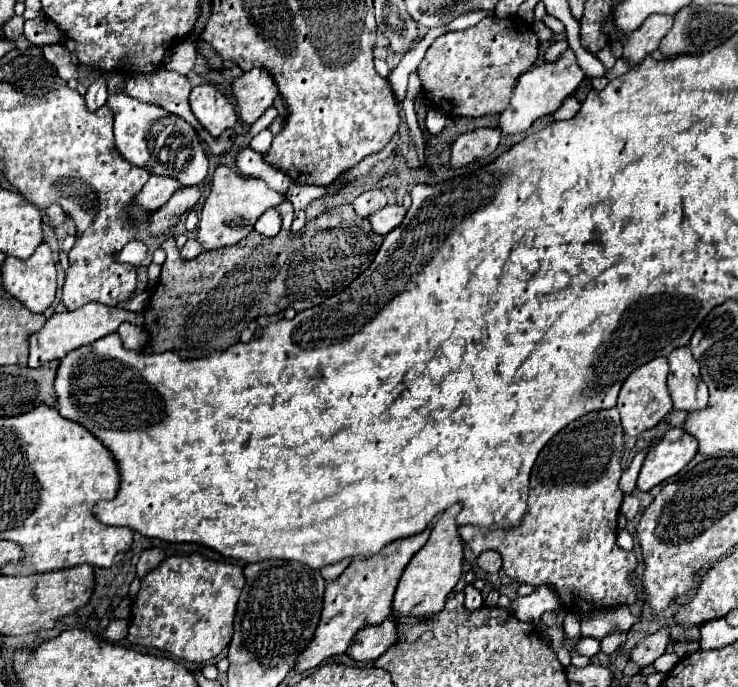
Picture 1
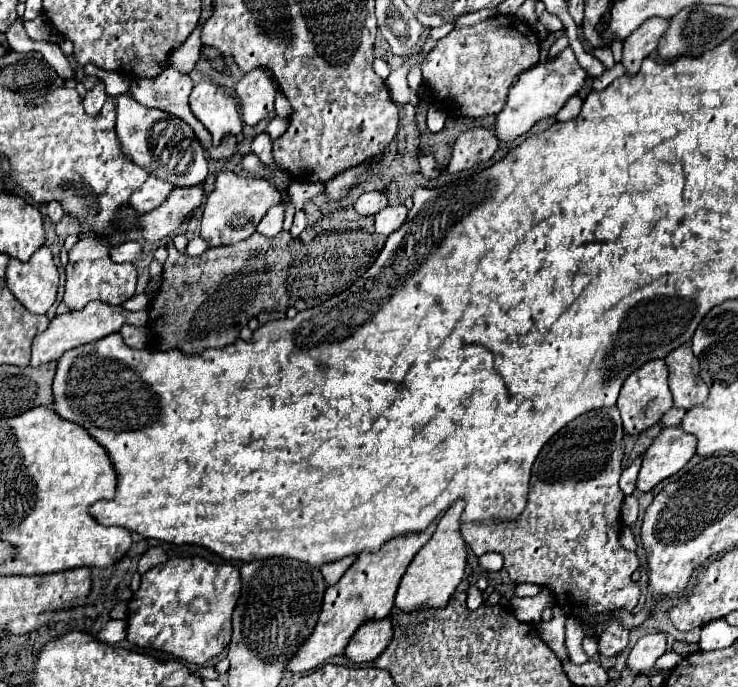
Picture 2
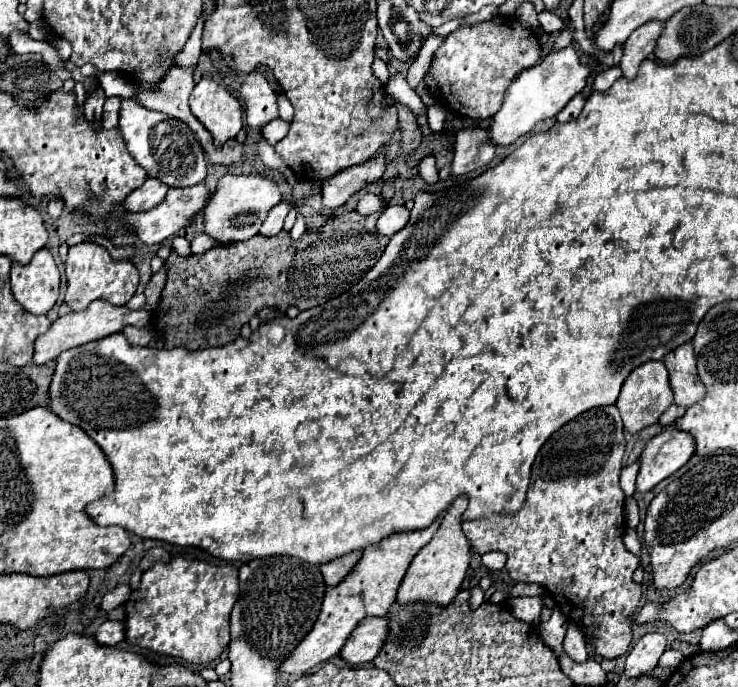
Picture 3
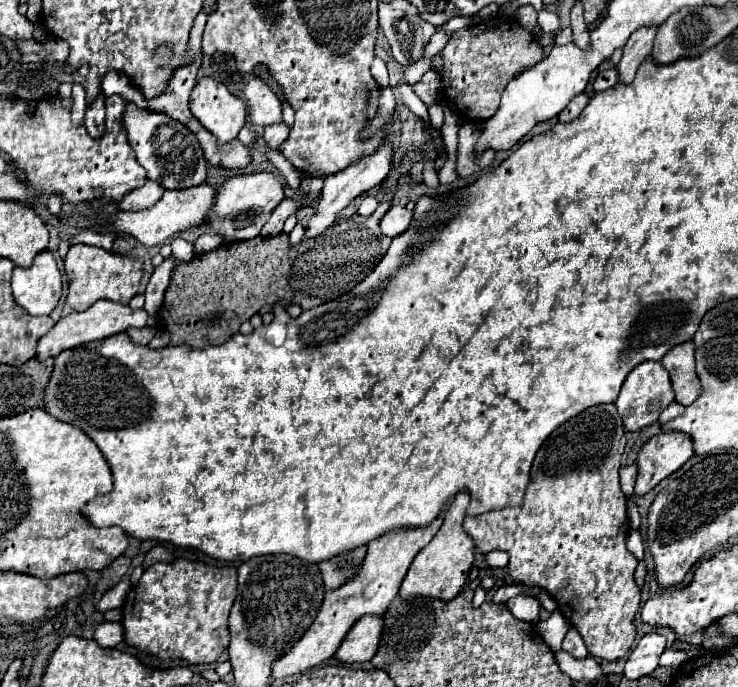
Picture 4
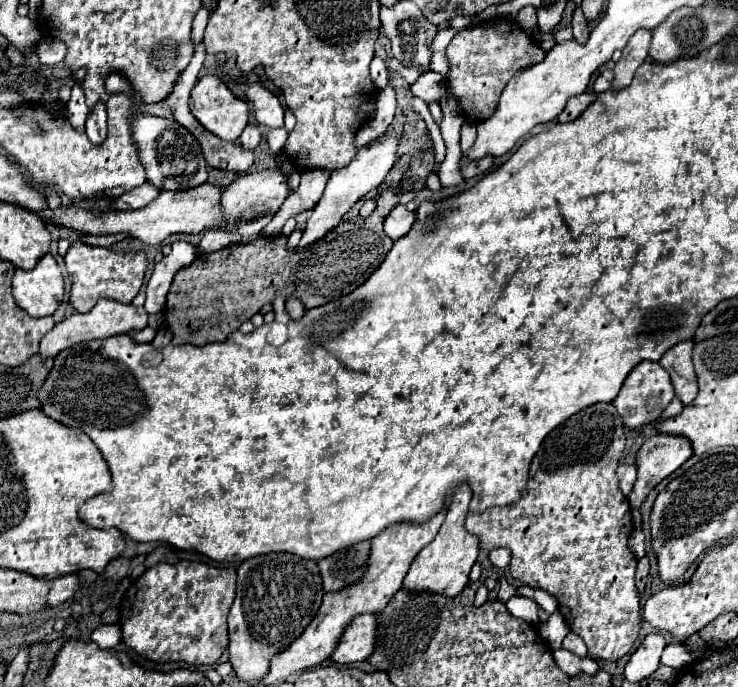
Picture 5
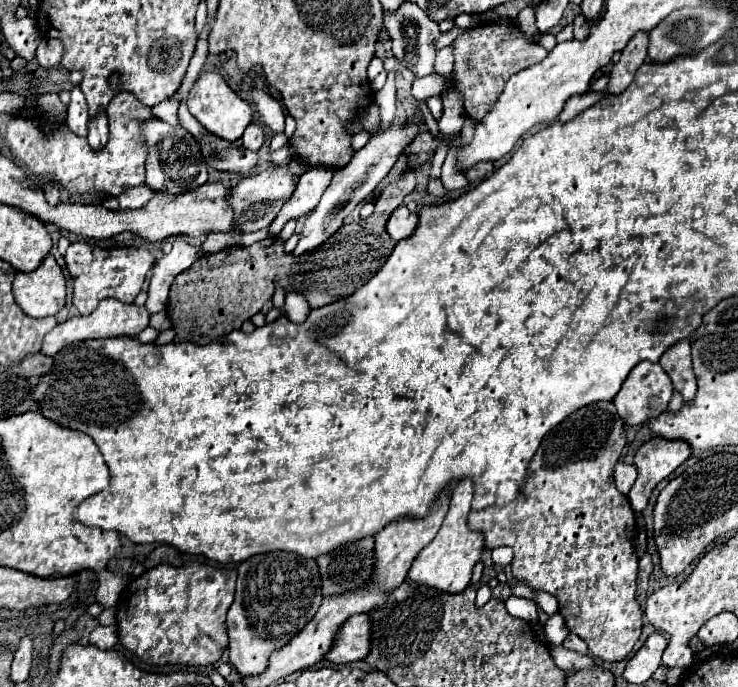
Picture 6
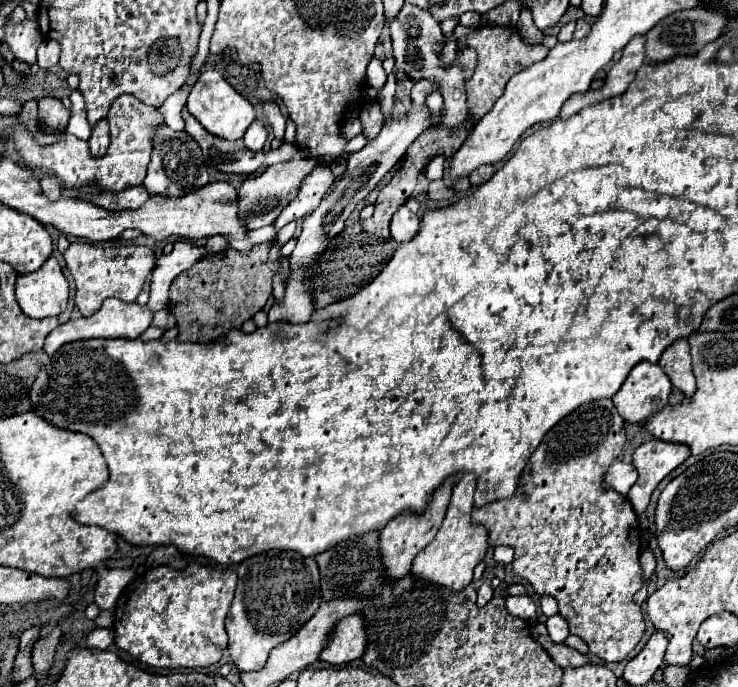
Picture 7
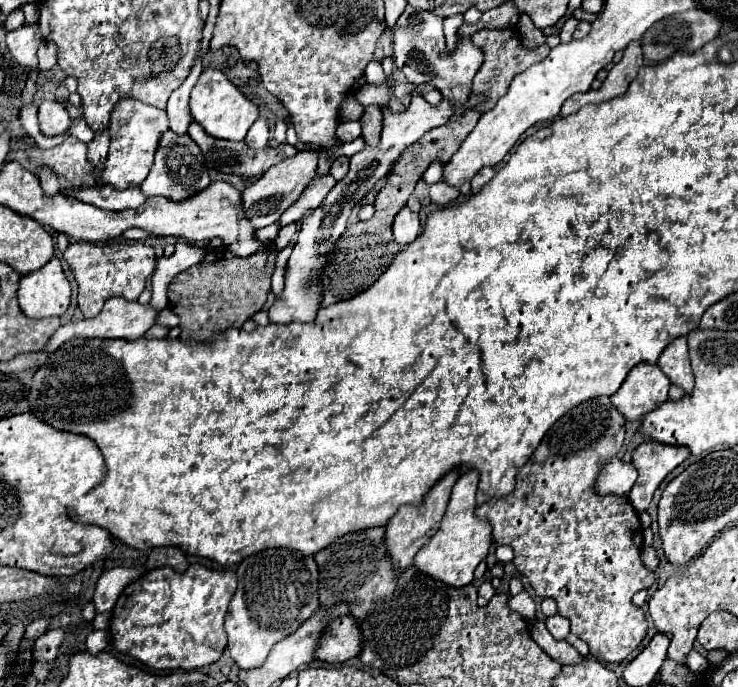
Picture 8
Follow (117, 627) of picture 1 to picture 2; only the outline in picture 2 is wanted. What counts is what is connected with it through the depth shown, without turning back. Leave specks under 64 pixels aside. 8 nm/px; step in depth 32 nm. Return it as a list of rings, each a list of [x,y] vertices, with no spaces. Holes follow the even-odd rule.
[[[110,620],[98,634],[100,640],[108,644],[118,644],[120,640],[126,638],[126,620]]]

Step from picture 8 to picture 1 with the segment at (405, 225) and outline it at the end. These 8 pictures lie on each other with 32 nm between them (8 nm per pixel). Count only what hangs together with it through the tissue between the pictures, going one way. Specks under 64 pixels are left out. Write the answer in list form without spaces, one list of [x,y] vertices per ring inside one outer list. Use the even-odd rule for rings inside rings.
[[[388,204],[384,208],[372,212],[368,216],[368,222],[370,222],[370,226],[372,226],[374,232],[378,232],[378,234],[384,236],[384,234],[388,234],[390,230],[394,230],[402,222],[404,214],[406,214],[406,208],[404,206]]]

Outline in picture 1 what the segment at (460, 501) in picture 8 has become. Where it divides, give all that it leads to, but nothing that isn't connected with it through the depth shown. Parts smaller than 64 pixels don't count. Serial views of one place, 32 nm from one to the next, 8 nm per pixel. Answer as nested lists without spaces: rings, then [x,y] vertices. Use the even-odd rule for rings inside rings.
[[[454,504],[440,514],[438,522],[434,524],[434,528],[430,532],[428,542],[408,562],[408,566],[398,582],[396,594],[394,594],[394,602],[392,602],[394,616],[426,618],[444,608],[446,596],[452,592],[452,588],[456,586],[456,582],[462,574],[462,540],[456,532],[458,530],[456,514],[460,512],[458,508],[460,508],[460,504]]]

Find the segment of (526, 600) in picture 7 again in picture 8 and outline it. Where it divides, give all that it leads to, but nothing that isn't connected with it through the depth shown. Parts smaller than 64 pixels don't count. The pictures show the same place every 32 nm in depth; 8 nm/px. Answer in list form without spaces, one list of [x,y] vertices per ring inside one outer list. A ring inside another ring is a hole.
[[[528,590],[520,592],[518,596],[510,596],[508,608],[518,612],[526,622],[534,622],[536,620],[536,604],[534,604],[534,598],[530,596]]]

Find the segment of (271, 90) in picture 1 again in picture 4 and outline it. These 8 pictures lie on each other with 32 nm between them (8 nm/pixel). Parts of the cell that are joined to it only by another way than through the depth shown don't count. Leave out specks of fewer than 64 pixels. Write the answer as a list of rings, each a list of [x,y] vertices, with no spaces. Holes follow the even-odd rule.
[[[260,76],[249,79],[243,89],[243,95],[252,126],[262,128],[262,126],[268,126],[274,122],[282,122],[280,100]]]

